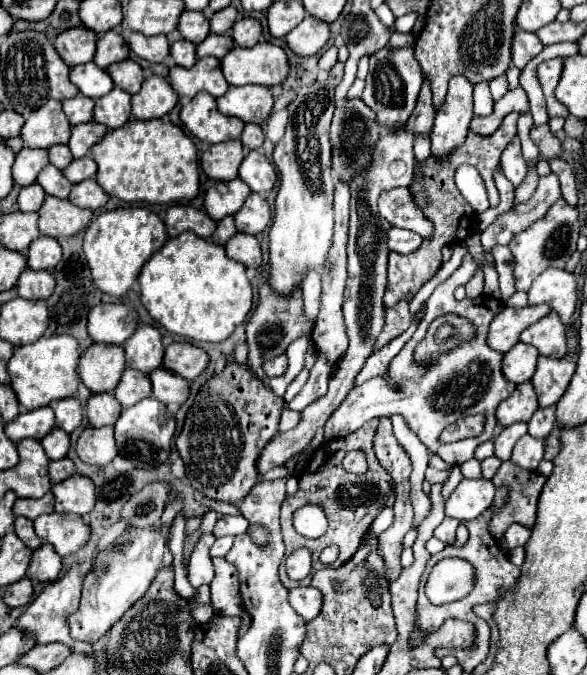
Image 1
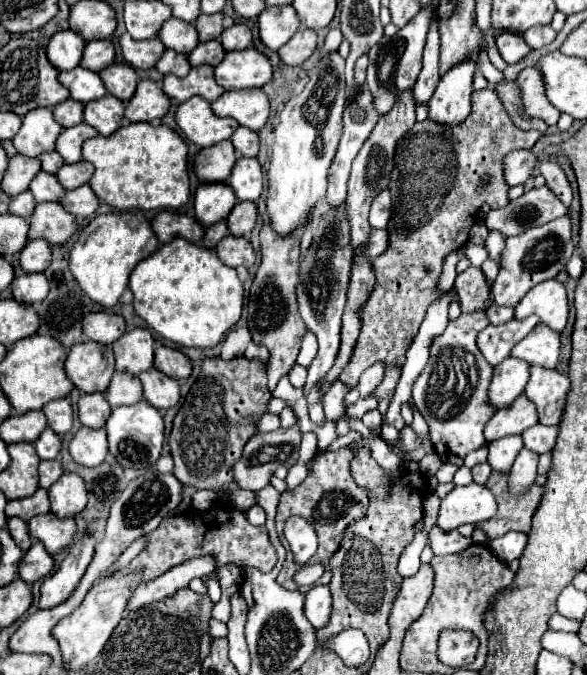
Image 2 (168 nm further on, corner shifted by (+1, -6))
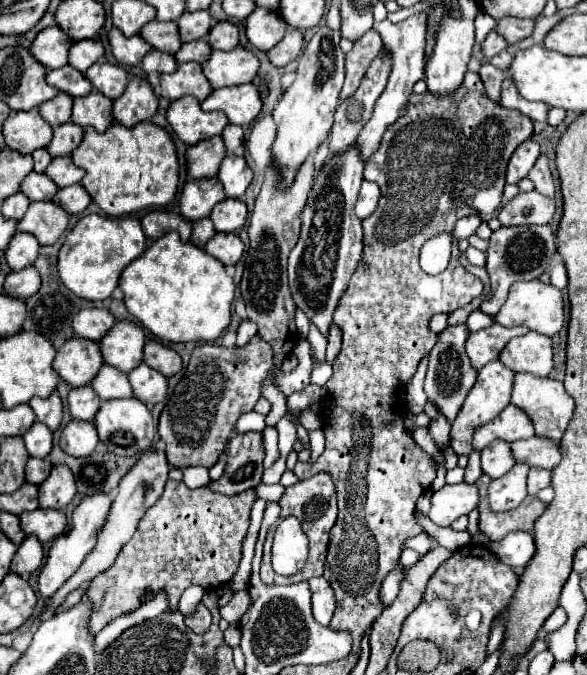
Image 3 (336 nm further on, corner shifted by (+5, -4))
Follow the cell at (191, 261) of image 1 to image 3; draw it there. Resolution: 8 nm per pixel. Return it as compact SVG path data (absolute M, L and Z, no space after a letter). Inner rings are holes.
M169 231L161 239L153 241L141 257L125 267L119 279L119 287L125 293L125 307L127 311L151 333L155 333L163 341L171 343L187 343L187 341L201 341L211 343L215 341L231 323L231 303L235 295L235 283L225 273L225 265L203 249L193 247L191 243L181 243L177 231Z

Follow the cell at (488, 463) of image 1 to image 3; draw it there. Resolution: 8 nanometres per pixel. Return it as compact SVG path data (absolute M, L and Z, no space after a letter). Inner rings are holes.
M473 451L469 455L469 465L465 467L465 483L475 483L483 475L481 463L479 463L479 451Z

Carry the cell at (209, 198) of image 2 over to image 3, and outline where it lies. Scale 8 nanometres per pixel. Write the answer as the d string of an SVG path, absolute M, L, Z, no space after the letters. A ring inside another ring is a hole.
M201 179L201 181L187 181L181 197L179 207L181 215L189 221L199 221L209 217L213 207L225 199L225 191L219 179Z

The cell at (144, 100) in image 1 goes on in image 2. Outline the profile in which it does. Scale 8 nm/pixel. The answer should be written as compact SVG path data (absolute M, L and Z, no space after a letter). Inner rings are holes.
M141 79L137 83L135 95L129 99L125 107L125 119L153 123L159 121L171 107L169 97L161 91L161 87L151 79Z

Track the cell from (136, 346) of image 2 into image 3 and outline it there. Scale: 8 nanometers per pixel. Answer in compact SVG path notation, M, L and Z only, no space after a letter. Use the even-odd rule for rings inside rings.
M117 321L113 329L101 339L101 353L107 365L123 373L133 371L143 363L145 333L133 321Z

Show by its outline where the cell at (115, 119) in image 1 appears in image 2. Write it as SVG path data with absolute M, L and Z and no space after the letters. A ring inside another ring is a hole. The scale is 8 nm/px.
M105 95L105 97L97 99L97 101L85 103L83 121L87 125L91 125L93 129L97 129L99 135L107 137L107 135L115 133L121 127L123 111L125 111L125 105L123 105L121 99Z

